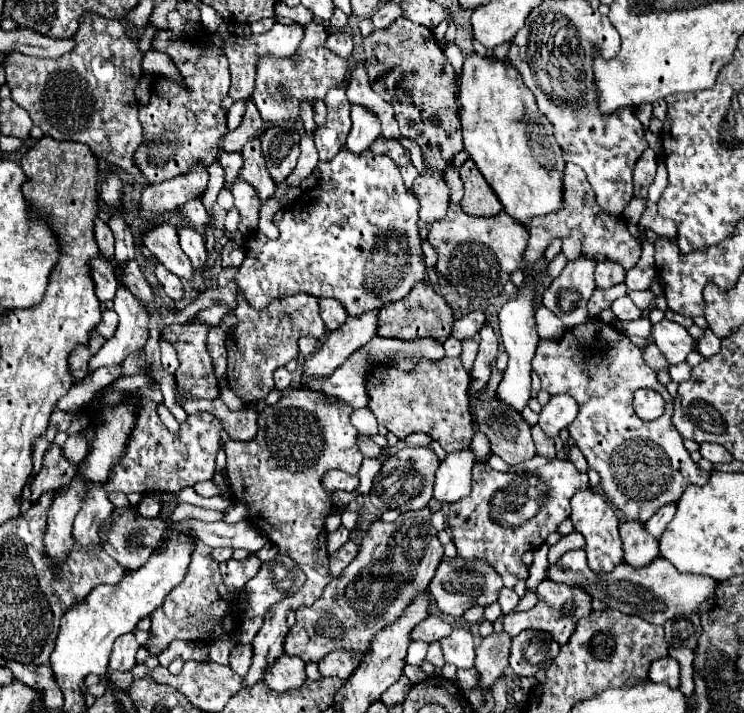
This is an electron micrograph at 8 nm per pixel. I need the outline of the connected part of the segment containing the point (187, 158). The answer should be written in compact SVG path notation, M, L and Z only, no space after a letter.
M156 31L150 49L166 53L178 67L180 75L184 77L184 87L180 87L172 79L164 75L156 75L152 89L150 89L148 105L140 105L140 123L144 129L144 143L136 149L134 161L150 183L162 183L182 173L188 173L194 161L202 161L204 165L216 161L220 139L226 135L226 113L220 109L220 101L228 95L230 71L228 71L228 61L224 59L224 55L214 53L212 47L206 47L206 49L196 47L196 43L184 41L176 37L172 31Z

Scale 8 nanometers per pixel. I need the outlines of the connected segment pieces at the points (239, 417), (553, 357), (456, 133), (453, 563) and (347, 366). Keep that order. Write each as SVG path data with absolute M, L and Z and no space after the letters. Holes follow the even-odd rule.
M186 397L181 402L182 409L186 413L198 413L198 411L210 411L214 413L222 427L228 429L228 437L234 441L252 441L258 431L258 413L252 405L242 407L240 411L230 411L220 397L214 400Z
M592 317L584 325L568 329L556 341L540 341L536 355L532 359L532 369L538 373L544 391L548 391L550 395L568 393L578 401L580 413L568 427L570 437L576 439L576 445L582 451L582 455L586 457L590 469L600 473L600 477L602 477L600 485L602 485L606 497L626 519L646 523L646 519L652 517L658 507L678 501L688 485L708 483L710 473L702 471L700 465L690 459L690 453L682 445L680 433L672 427L672 421L670 421L672 419L672 397L668 395L666 387L662 383L658 383L656 371L652 371L646 365L642 351L624 333L620 333L612 325ZM636 389L654 389L656 393L660 393L664 397L666 407L664 407L662 417L658 417L654 421L644 421L634 413L632 397L634 397Z
M400 17L388 29L378 29L364 39L366 69L372 89L394 107L402 137L416 141L428 167L446 171L450 157L460 153L462 131L454 101L454 69L438 47L434 35L424 25Z
M444 557L440 561L440 567L436 569L436 575L432 577L432 581L428 585L428 593L436 599L436 605L442 613L452 615L452 617L462 617L466 609L474 607L476 599L482 593L488 591L490 597L498 597L502 587L504 585L502 585L500 575L496 573L496 569L490 563L484 563L484 559L468 561L468 559L460 559L460 557L454 557L454 559Z
M374 337L370 343L366 343L360 351L354 351L352 357L340 365L330 377L326 379L314 379L312 381L312 389L316 391L324 391L330 399L338 399L348 403L354 409L366 407L368 405L368 391L366 391L366 381L368 375L372 375L372 371L378 365L386 365L386 367L398 367L400 371L412 371L412 367L416 367L416 363L420 363L418 359L432 359L438 361L444 357L444 347L440 341L436 339L416 339L416 341L398 341L398 339L386 339L386 337Z

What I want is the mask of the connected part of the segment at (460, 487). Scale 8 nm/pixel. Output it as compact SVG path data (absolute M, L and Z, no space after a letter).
M462 449L446 455L436 471L434 483L434 499L444 503L454 503L470 495L470 477L472 477L474 453L470 449Z

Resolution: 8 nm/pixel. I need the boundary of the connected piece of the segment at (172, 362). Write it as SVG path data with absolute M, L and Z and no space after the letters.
M162 341L160 343L160 349L162 349L162 367L174 375L176 369L178 369L178 357L176 357L176 351L172 345L168 345L168 341Z

